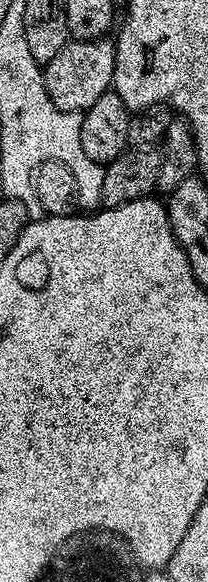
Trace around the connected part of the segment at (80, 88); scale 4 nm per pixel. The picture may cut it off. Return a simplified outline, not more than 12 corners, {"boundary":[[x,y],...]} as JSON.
{"boundary":[[110,38],[69,41],[43,67],[58,111],[85,112],[115,81]]}

